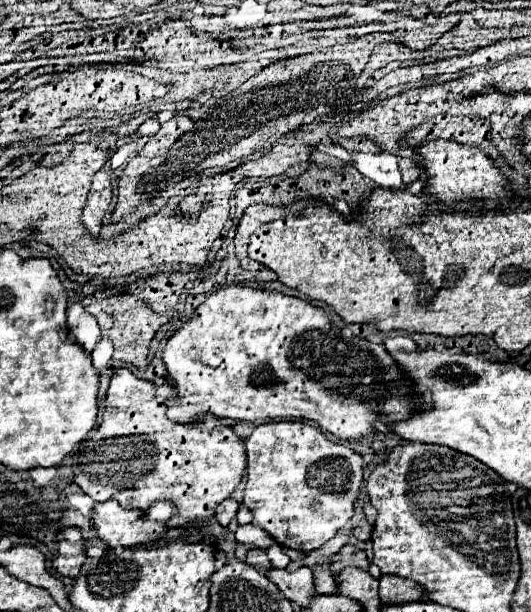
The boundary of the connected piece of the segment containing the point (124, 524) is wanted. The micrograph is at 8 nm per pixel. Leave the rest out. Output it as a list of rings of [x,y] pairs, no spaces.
[[[110,499],[104,503],[96,503],[94,507],[94,527],[96,535],[108,545],[108,547],[144,547],[154,541],[158,541],[168,531],[168,519],[174,517],[174,505],[166,501],[158,501],[150,507],[148,513],[140,513],[138,509],[122,509],[118,501]]]

